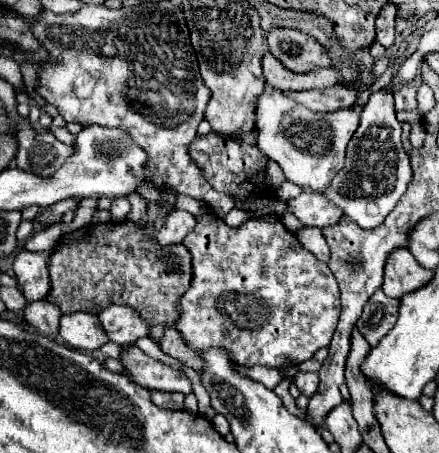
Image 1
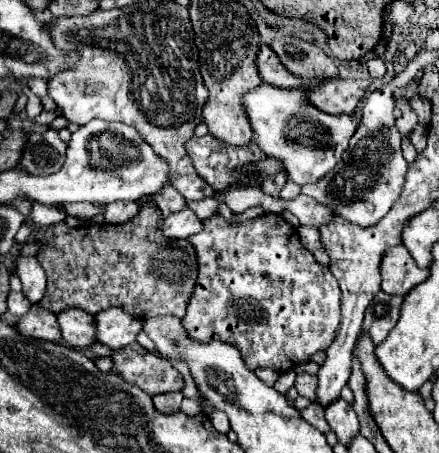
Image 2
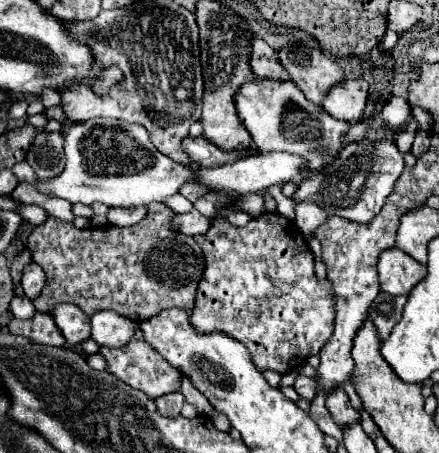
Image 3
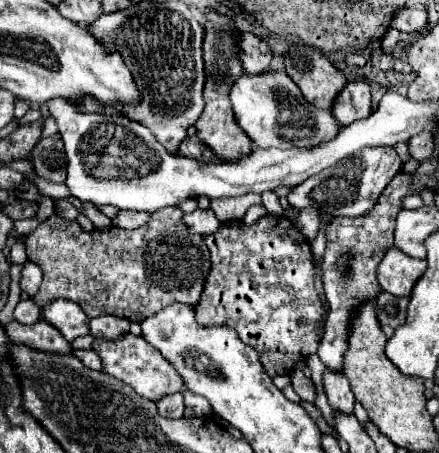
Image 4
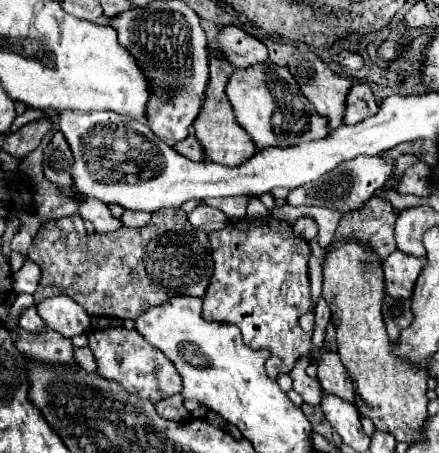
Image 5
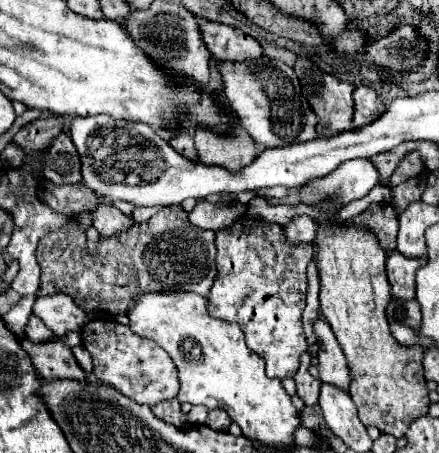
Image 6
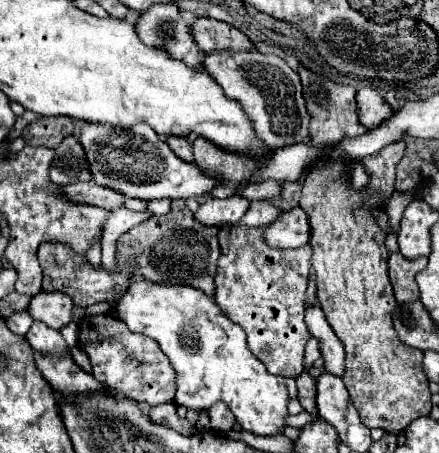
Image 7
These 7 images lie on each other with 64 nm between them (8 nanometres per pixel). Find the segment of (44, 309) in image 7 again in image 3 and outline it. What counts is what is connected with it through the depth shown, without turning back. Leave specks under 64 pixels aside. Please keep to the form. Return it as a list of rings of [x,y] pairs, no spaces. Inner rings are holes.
[[[58,304],[52,308],[50,316],[68,344],[78,344],[90,338],[90,318],[80,308],[76,308],[76,304]]]

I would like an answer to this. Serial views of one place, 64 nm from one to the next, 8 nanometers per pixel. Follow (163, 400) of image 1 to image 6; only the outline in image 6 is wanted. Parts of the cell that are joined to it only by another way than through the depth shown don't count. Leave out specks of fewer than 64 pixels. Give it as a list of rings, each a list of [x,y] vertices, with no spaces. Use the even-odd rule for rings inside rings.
[[[176,398],[152,406],[152,412],[154,412],[160,420],[164,420],[164,422],[176,426],[176,428],[190,428],[190,422],[188,422],[188,420],[184,418],[184,414],[180,412],[180,402],[178,402]]]

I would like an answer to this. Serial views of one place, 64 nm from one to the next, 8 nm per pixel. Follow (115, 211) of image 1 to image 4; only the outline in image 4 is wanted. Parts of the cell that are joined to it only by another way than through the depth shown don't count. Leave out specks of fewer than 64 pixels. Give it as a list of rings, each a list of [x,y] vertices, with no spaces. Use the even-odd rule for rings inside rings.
[[[120,210],[120,214],[112,220],[118,228],[126,228],[126,230],[134,230],[144,226],[150,220],[148,212],[132,212],[132,210]]]

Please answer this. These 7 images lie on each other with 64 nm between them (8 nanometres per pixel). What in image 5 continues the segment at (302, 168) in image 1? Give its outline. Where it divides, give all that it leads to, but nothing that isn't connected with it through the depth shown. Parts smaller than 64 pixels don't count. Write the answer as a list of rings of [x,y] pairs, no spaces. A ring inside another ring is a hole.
[[[256,64],[256,68],[234,68],[226,96],[234,108],[236,122],[250,134],[258,148],[264,146],[292,146],[328,136],[328,120],[322,118],[312,104],[302,96],[296,78],[286,66]]]

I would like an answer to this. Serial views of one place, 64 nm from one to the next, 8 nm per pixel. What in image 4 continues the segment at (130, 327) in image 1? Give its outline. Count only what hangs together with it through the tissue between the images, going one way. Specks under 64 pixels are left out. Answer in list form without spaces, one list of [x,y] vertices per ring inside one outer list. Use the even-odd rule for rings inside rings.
[[[98,316],[90,320],[90,334],[92,336],[102,336],[102,338],[118,338],[124,336],[128,332],[130,322],[124,318],[116,318],[116,316]]]

